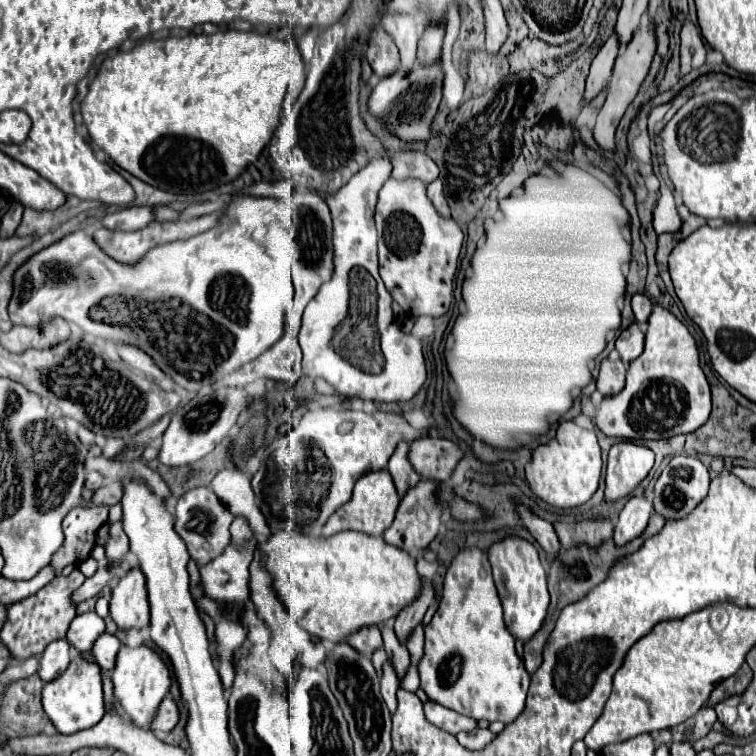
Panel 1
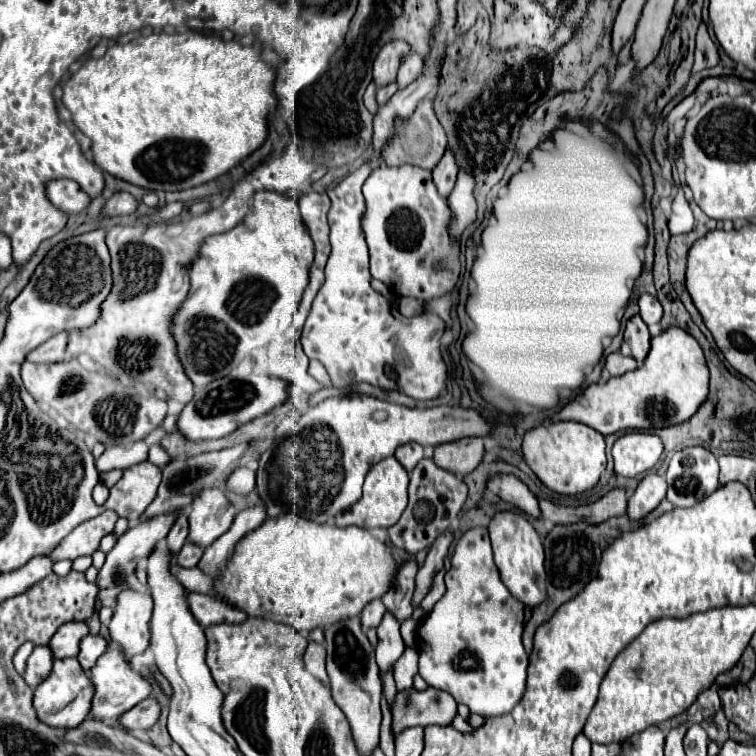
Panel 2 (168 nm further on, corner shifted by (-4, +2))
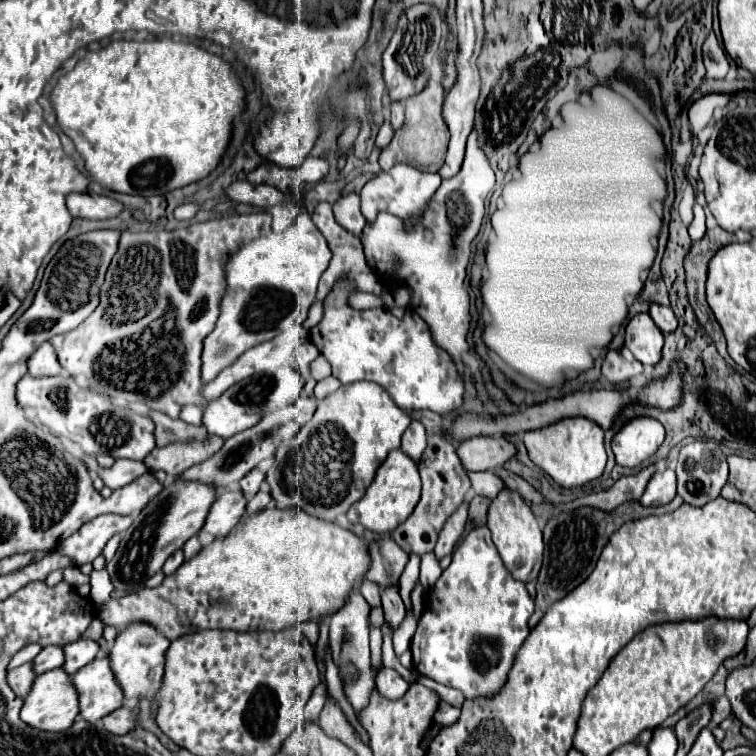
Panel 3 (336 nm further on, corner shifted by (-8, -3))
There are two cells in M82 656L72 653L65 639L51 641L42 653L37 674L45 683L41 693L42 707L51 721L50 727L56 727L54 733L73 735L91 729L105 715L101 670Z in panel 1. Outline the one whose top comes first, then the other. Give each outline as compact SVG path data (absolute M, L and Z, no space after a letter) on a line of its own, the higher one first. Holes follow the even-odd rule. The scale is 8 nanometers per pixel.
M65 639L51 641L46 645L37 672L42 682L46 684L53 681L55 677L66 671L72 656L70 644Z
M73 653L66 671L42 688L42 707L51 721L50 727L56 727L53 729L54 733L73 735L78 731L91 729L105 715L101 670L82 656Z

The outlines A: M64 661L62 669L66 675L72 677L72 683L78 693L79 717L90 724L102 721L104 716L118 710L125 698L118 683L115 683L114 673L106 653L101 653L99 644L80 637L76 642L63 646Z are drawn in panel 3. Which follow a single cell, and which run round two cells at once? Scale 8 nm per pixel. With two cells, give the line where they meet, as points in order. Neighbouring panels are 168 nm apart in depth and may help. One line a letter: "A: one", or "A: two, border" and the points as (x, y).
A: two, border (100, 653), (82, 666), (72, 677)

